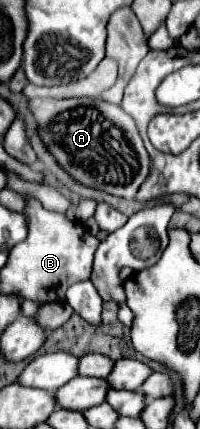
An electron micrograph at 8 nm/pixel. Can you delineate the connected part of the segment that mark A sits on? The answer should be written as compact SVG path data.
M101 97L81 99L31 99L31 111L39 121L39 131L67 173L79 183L107 191L117 197L135 197L139 185L151 171L149 153L137 131L135 119L121 105L111 105Z

